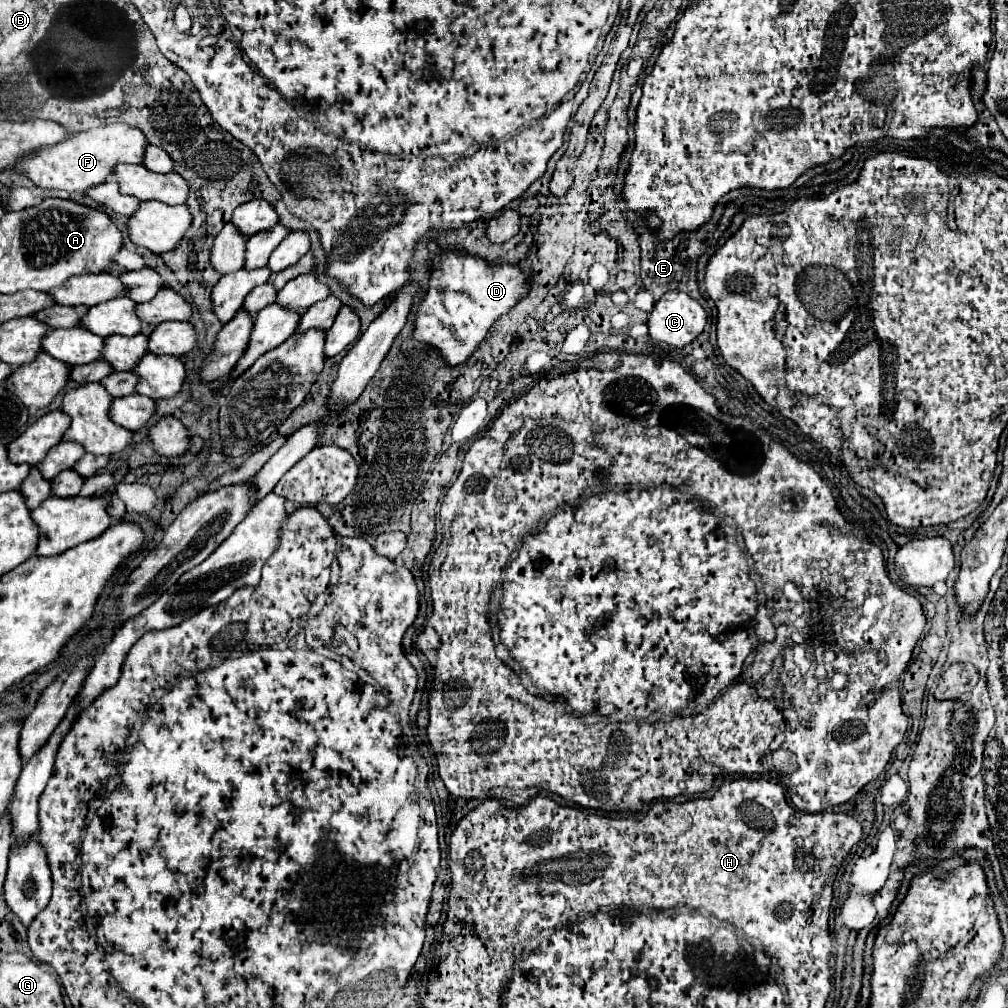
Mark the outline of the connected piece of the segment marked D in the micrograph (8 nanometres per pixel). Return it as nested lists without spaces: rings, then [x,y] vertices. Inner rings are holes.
[[[429,243],[429,257],[433,259],[433,275],[429,291],[423,303],[419,305],[419,315],[415,319],[415,339],[437,347],[451,365],[457,365],[463,363],[477,349],[477,345],[485,339],[495,319],[505,315],[519,301],[519,297],[527,293],[529,273],[511,265],[491,267],[489,263],[477,257],[463,257],[451,251],[441,253],[441,249],[431,243]],[[449,279],[455,279],[455,295],[463,293],[463,297],[459,297],[459,317],[451,317],[451,313],[447,313],[447,305],[441,305],[441,299],[443,297],[447,299]],[[443,291],[445,295],[439,295]]]

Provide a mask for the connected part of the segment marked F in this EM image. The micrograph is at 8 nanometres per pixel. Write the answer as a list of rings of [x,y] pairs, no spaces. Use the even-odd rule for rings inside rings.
[[[113,123],[83,133],[71,135],[65,143],[39,153],[27,155],[15,169],[29,173],[29,179],[45,189],[63,189],[63,191],[87,191],[95,185],[101,185],[111,177],[111,169],[121,163],[143,163],[143,153],[147,149],[147,137],[141,129],[129,127],[125,123]]]

